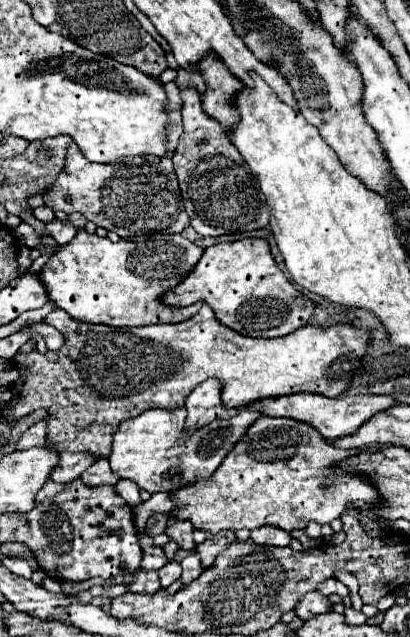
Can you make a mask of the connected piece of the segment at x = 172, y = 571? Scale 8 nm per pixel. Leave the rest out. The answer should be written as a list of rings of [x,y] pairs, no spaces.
[[[176,561],[166,563],[166,565],[158,571],[158,575],[160,575],[160,585],[166,589],[170,583],[174,583],[176,579],[180,579],[180,573],[182,573],[180,563],[176,563]]]

